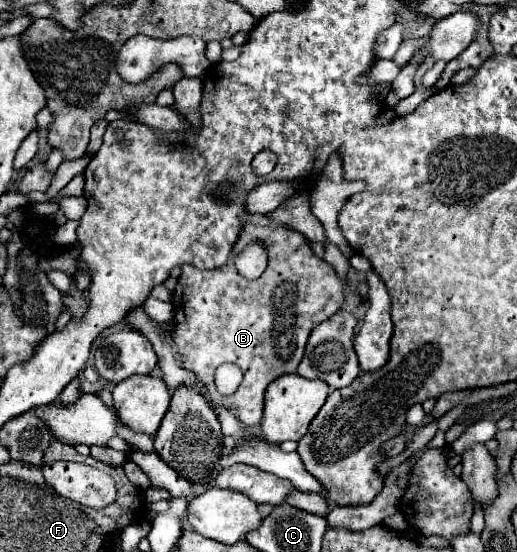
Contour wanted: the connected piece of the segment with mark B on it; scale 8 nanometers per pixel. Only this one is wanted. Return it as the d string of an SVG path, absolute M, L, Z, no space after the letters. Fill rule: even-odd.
M245 214L245 226L237 242L233 244L229 262L225 262L225 266L215 268L215 270L199 270L189 264L181 266L181 276L173 290L173 314L175 316L173 316L171 338L173 338L173 344L177 346L181 364L187 366L187 370L193 370L201 378L201 382L205 382L205 386L209 388L215 386L213 372L219 364L233 362L243 370L243 382L233 396L225 398L215 392L213 398L215 402L221 402L221 406L229 406L235 418L239 418L245 426L257 426L261 422L265 388L275 378L297 372L297 366L303 358L303 350L305 350L311 330L323 320L331 318L341 308L343 292L345 292L345 282L335 274L331 264L327 264L325 260L313 254L309 240L301 232L289 226L277 224L261 214ZM255 240L265 244L269 252L269 266L261 278L247 280L239 276L233 262L237 254Z

